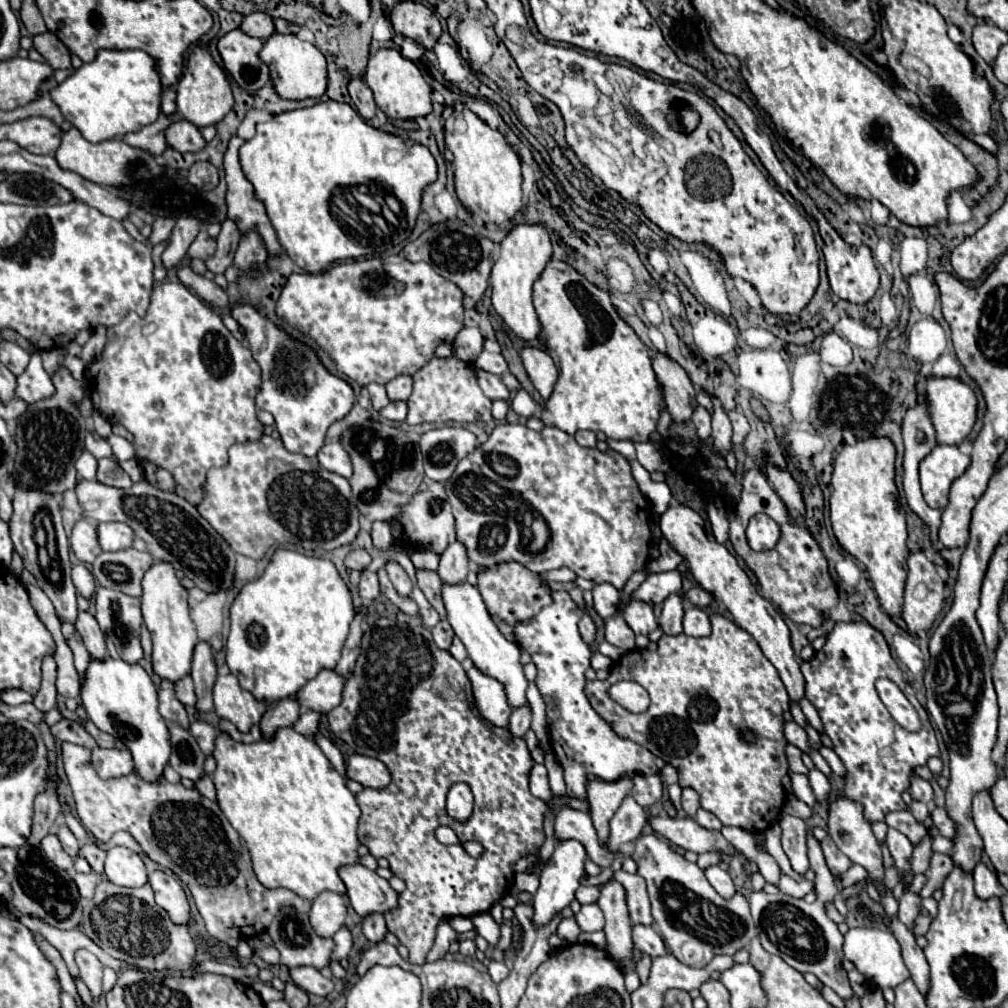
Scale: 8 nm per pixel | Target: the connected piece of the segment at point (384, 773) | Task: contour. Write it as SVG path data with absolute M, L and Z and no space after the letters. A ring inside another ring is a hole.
M354 753L348 759L348 777L362 783L364 787L372 787L372 789L384 789L390 783L390 771L388 767L374 757L368 755L358 755Z

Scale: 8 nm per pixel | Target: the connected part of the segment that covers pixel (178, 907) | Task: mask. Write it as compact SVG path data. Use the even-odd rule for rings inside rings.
M152 871L148 875L148 883L154 889L156 903L170 915L170 919L174 923L184 923L184 925L192 923L186 893L184 893L184 889L176 877L172 877L166 871Z

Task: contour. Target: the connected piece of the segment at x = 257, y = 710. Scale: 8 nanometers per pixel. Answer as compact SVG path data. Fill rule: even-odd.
M223 664L217 670L214 683L214 711L220 719L228 719L242 733L248 733L266 711L264 703L256 703L252 695L240 687L238 679Z

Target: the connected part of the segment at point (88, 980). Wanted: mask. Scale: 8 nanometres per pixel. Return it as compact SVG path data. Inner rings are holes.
M80 949L80 951L76 951L76 965L80 969L82 981L88 985L90 995L96 1003L102 995L102 987L100 987L100 983L102 983L102 963L90 951Z

